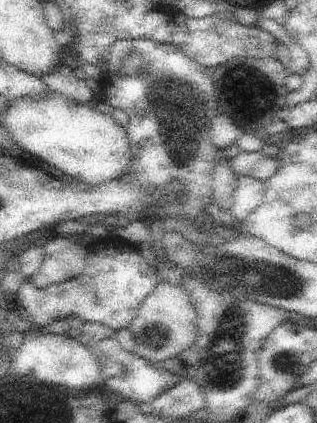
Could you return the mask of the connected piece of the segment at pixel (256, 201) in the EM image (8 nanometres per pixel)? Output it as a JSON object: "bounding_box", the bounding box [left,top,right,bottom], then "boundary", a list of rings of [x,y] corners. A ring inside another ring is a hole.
{"bounding_box":[231,176,266,222],"boundary":[[[237,176],[231,214],[239,222],[247,219],[263,202],[266,183],[251,176]]]}

